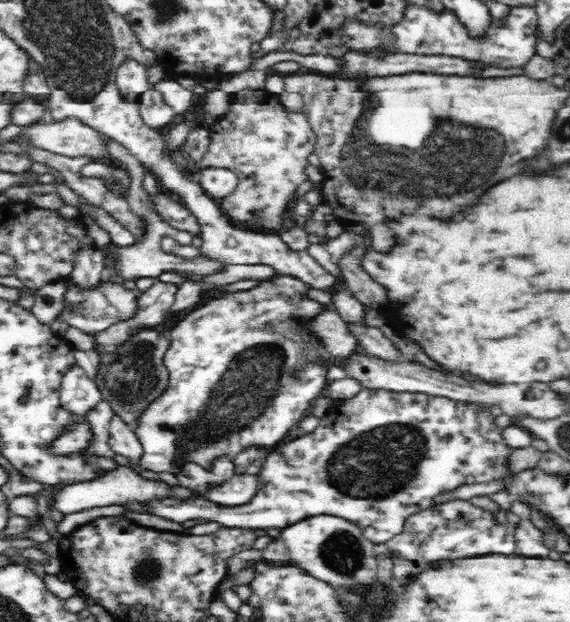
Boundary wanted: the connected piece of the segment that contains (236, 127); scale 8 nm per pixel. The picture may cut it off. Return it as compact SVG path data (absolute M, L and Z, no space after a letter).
M260 88L253 92L240 92L240 96L232 100L228 112L219 116L216 122L212 122L208 130L211 139L209 149L194 168L228 168L236 173L239 180L228 196L218 199L222 212L232 222L252 231L275 232L279 228L283 230L287 224L284 222L286 205L292 200L298 186L308 180L305 173L307 157L312 154L316 144L316 135L309 127L308 119L301 112L286 111L277 95Z

